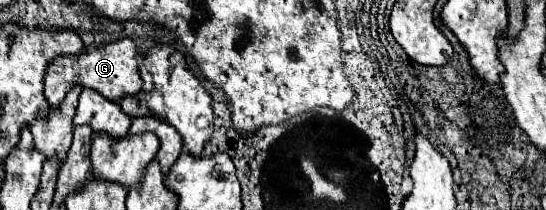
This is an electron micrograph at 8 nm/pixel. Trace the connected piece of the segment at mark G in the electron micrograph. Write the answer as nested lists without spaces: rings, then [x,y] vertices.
[[[123,38],[119,42],[103,44],[97,46],[89,52],[81,52],[77,56],[59,56],[51,66],[47,66],[45,72],[45,98],[51,106],[59,106],[63,102],[67,88],[73,84],[79,84],[83,88],[93,88],[105,98],[119,102],[125,94],[137,94],[141,90],[141,76],[139,76],[139,66],[137,66],[137,50],[135,42],[131,38]]]

